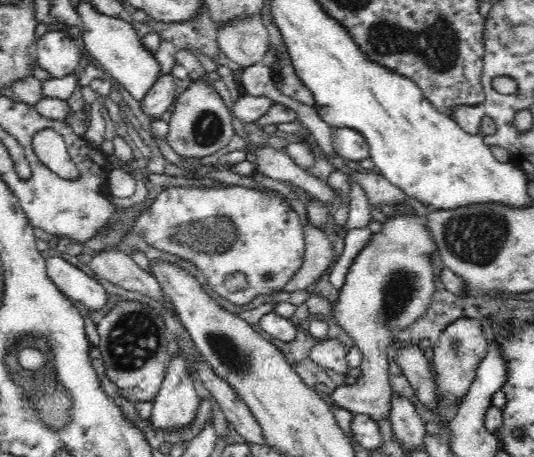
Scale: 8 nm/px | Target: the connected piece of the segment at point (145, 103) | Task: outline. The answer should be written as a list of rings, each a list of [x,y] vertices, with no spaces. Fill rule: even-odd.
[[[166,70],[164,75],[161,75],[159,81],[155,81],[155,85],[151,87],[147,95],[139,102],[143,113],[151,119],[160,119],[163,114],[167,114],[169,107],[173,106],[175,101],[175,85],[171,80],[171,71]]]

